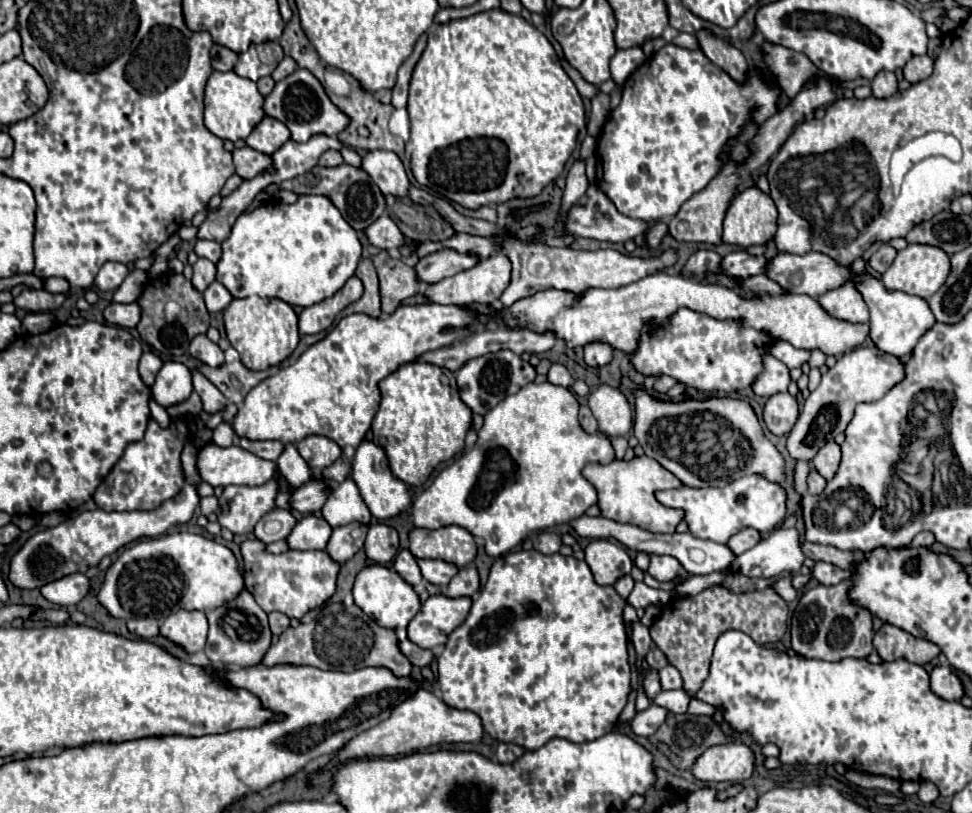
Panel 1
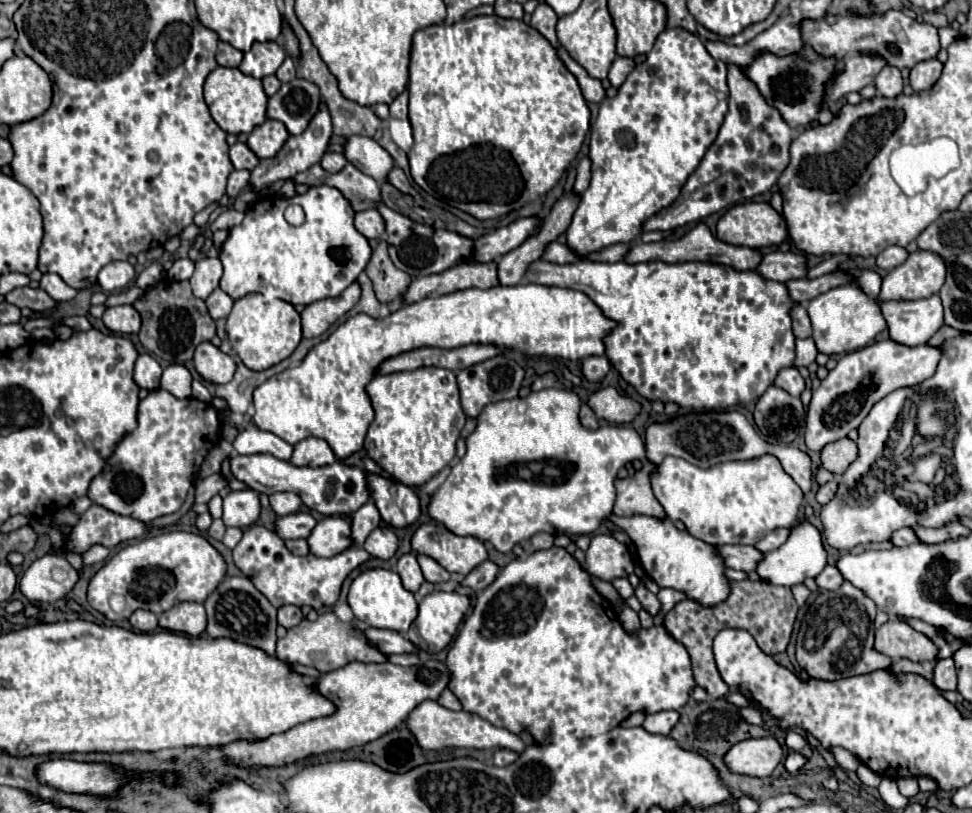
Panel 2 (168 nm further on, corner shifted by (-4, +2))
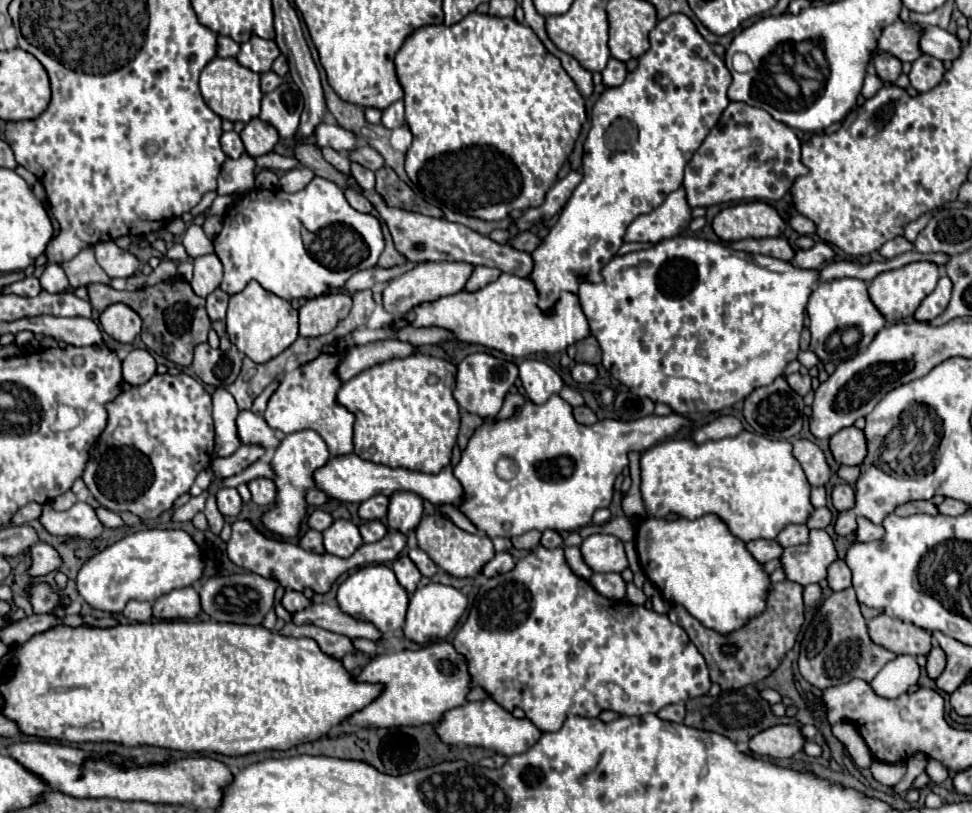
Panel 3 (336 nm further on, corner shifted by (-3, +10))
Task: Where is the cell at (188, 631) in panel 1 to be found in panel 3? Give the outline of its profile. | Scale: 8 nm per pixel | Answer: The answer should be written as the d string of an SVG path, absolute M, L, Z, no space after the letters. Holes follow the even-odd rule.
M192 586L172 590L152 604L152 614L158 620L194 620L200 612L200 596Z

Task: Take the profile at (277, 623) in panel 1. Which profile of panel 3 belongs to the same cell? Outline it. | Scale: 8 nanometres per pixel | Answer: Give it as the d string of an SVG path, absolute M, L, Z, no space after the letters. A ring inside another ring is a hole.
M288 590L282 598L282 606L288 610L288 612L298 612L298 610L304 610L306 606L310 604L310 600L302 594L302 592L296 592L296 590Z

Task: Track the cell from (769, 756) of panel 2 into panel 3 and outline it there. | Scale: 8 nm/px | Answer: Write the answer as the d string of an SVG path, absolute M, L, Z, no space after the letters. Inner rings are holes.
M798 724L794 726L772 726L750 742L750 750L756 756L766 756L766 758L790 758L796 752L804 748L806 738L802 736L802 730Z

